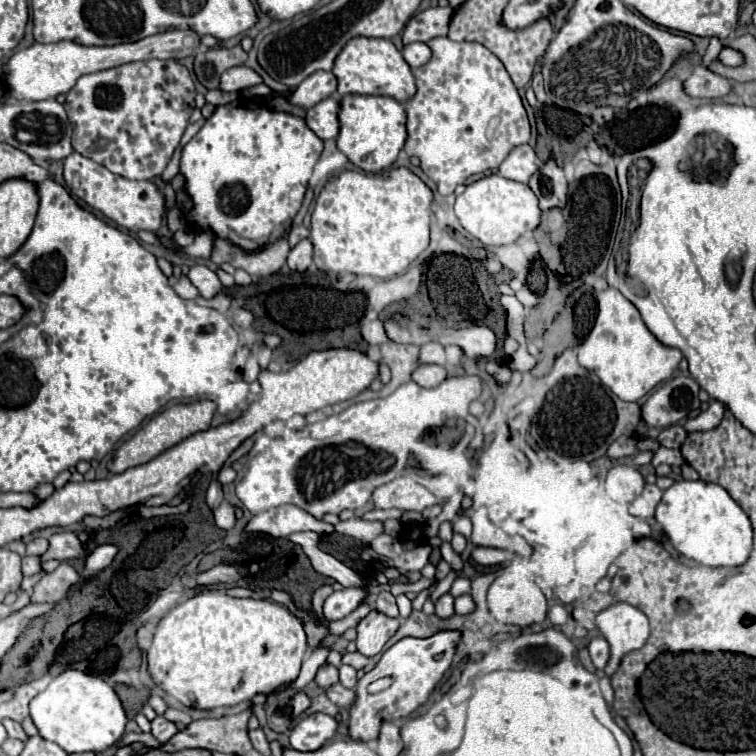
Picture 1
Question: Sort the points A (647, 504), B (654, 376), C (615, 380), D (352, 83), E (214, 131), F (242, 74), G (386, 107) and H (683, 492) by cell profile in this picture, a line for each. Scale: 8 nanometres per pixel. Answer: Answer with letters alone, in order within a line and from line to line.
A
B C
D
E
F
G
H

